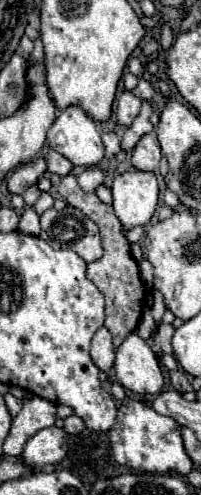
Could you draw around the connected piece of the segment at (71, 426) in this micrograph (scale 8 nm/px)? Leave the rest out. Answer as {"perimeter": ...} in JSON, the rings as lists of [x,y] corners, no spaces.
{"perimeter":[[[68,416],[66,420],[64,420],[64,430],[68,432],[68,434],[80,434],[82,430],[84,430],[84,422],[78,418],[78,416]]]}

